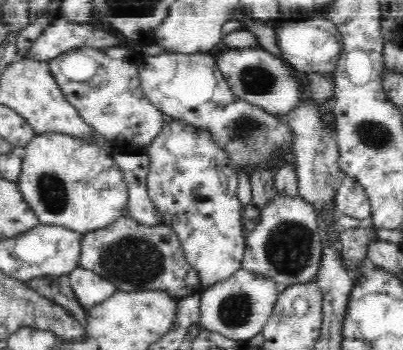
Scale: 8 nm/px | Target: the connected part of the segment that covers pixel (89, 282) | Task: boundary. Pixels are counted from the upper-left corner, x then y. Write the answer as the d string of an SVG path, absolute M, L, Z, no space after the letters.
M80 267L69 273L69 282L78 304L85 311L106 301L117 292L112 282Z

